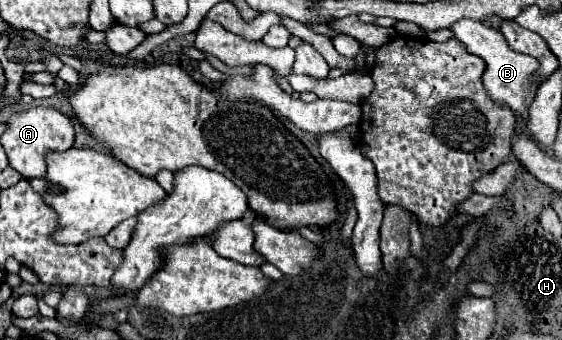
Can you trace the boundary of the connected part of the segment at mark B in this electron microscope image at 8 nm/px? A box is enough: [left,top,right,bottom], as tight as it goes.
[450,19,538,117]

